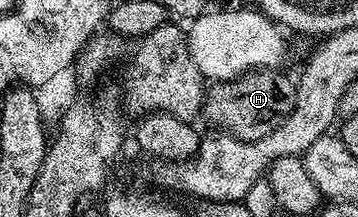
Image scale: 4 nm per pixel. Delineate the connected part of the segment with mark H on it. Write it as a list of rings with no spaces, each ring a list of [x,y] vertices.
[[[259,69],[257,71],[248,71],[239,79],[227,79],[218,81],[209,88],[204,104],[205,118],[210,118],[215,123],[215,128],[224,129],[225,134],[235,135],[238,139],[248,142],[256,142],[258,138],[265,137],[277,126],[285,121],[292,113],[294,102],[296,101],[295,80],[289,79],[278,69]]]

